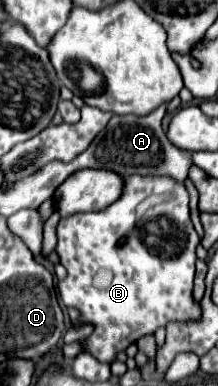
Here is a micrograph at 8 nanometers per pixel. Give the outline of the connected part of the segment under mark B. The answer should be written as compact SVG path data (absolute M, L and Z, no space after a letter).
M127 177L125 179L125 191L121 195L121 199L117 199L113 205L109 205L103 211L97 213L77 213L77 215L69 215L65 219L59 221L57 225L57 253L61 259L61 265L67 269L67 277L59 283L59 293L61 299L67 307L77 307L79 309L79 319L73 321L77 327L79 325L93 325L93 333L87 339L81 339L81 347L85 353L91 353L95 359L103 361L103 363L113 363L117 359L119 351L125 351L129 345L137 343L141 337L145 335L153 335L159 327L167 327L169 323L195 323L201 317L201 305L199 301L195 301L193 297L193 275L195 275L195 247L199 245L199 235L193 229L193 223L189 219L189 193L185 189L183 183L179 181L171 181L171 177Z

